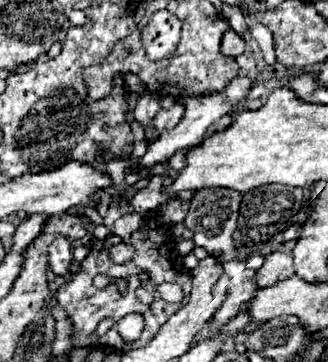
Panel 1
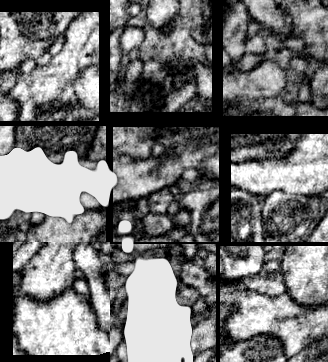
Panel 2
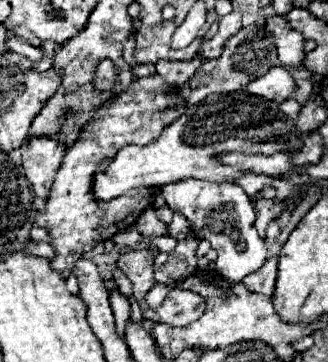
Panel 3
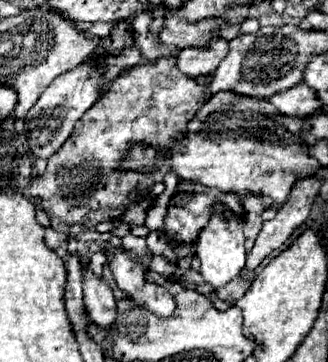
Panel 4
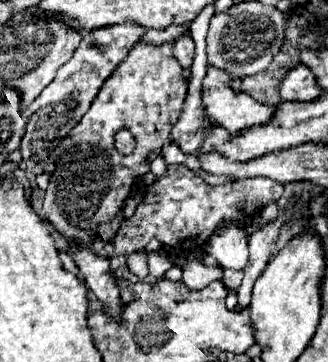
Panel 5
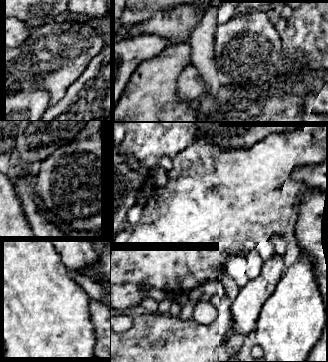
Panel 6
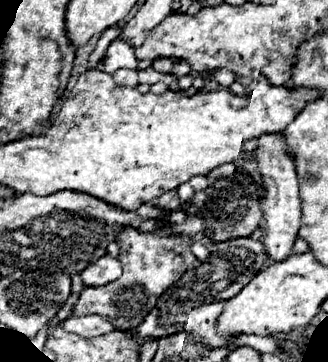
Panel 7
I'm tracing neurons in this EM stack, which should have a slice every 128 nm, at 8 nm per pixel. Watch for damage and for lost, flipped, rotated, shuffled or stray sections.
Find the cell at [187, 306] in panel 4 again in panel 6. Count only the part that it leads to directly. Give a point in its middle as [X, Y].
[160, 354]

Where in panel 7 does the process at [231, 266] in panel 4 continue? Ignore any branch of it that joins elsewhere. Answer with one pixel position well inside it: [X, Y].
[120, 53]

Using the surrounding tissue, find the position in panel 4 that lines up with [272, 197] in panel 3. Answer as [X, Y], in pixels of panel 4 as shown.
[263, 208]

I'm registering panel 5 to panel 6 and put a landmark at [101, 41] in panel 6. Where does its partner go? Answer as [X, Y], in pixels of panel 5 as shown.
[93, 24]

